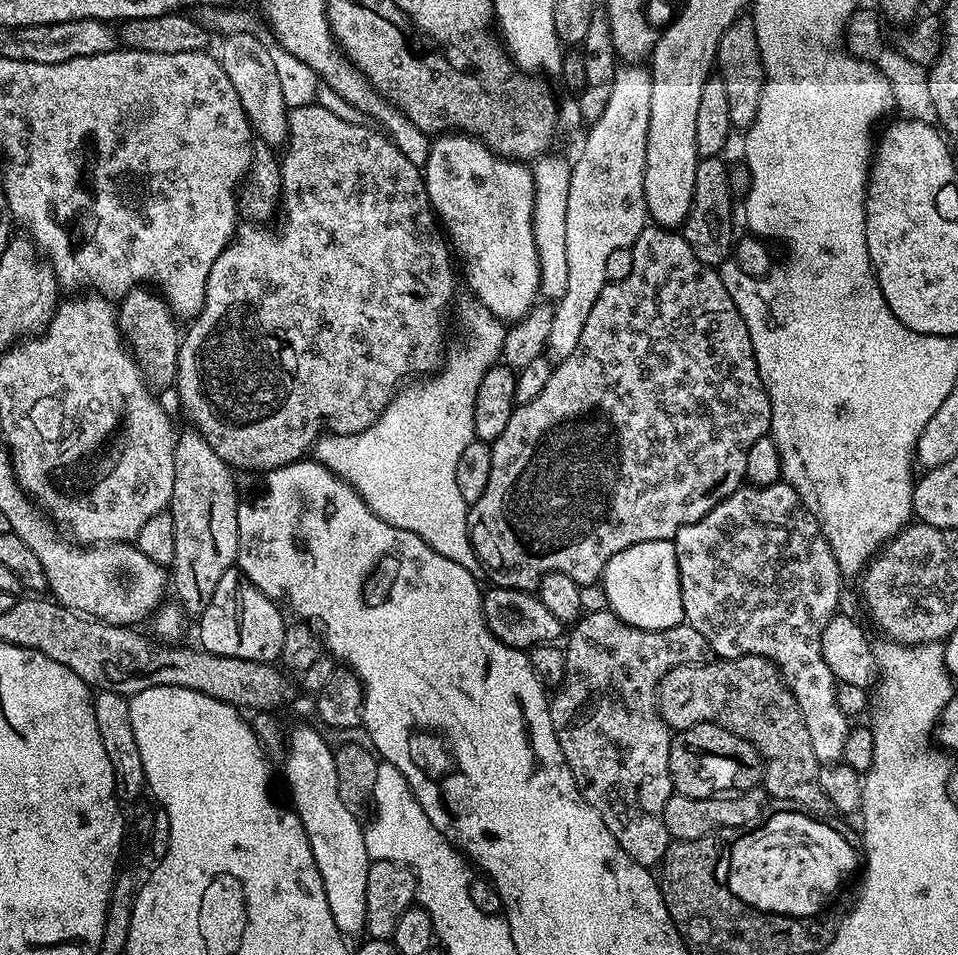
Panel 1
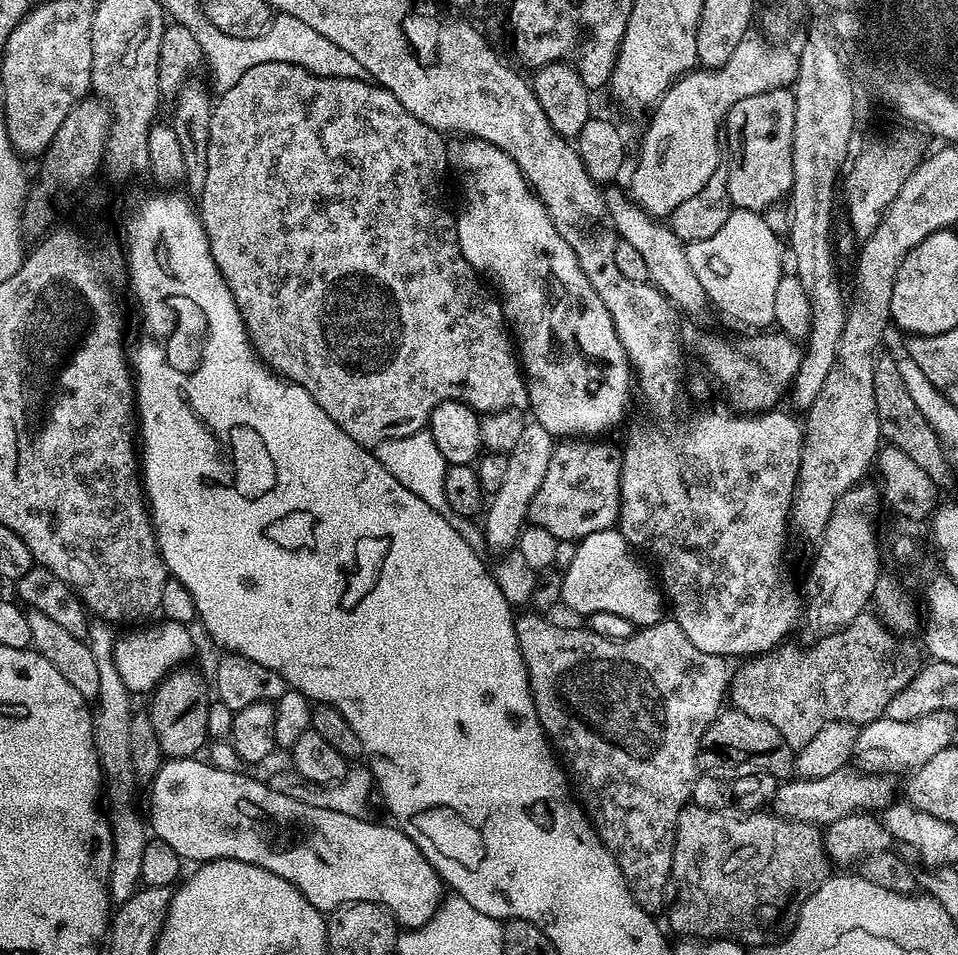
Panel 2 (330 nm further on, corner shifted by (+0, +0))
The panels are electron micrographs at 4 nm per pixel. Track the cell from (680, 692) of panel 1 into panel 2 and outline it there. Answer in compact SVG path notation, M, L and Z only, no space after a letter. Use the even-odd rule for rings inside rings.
M868 610L861 612L858 618L854 618L854 622L850 622L839 632L829 632L821 635L817 640L820 641L817 644L810 645L809 648L799 648L798 645L792 644L793 642L781 643L767 654L761 655L759 658L749 659L745 663L748 665L737 676L735 673L730 680L731 707L742 714L750 714L750 718L762 718L762 722L770 722L770 726L774 726L774 730L778 730L778 734L782 734L784 741L794 750L806 746L806 742L810 742L810 738L814 738L814 734L818 734L818 730L822 730L822 726L826 726L835 720L845 720L851 724L863 726L869 724L871 720L881 719L887 713L890 698L894 698L894 694L898 694L907 684L912 683L918 671L915 654L910 649L903 648L899 644L901 641L898 639L897 633L889 631L883 620Z

